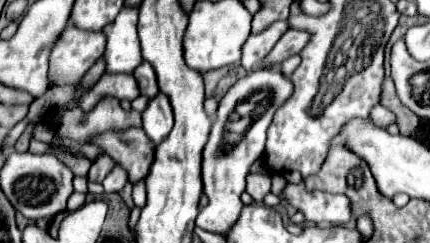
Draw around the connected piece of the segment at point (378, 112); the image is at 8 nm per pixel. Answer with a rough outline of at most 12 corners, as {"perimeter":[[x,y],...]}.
{"perimeter":[[380,103],[370,112],[370,118],[377,126],[386,129],[396,123],[394,114]]}

